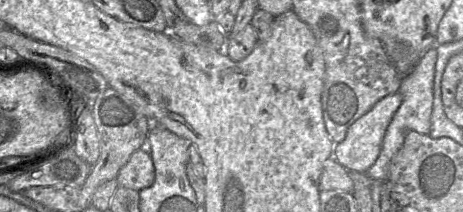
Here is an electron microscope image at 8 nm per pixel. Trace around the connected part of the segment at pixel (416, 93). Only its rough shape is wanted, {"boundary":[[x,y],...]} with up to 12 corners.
{"boundary":[[437,49],[403,76],[402,103],[366,172],[387,181],[404,130],[430,133]]}

